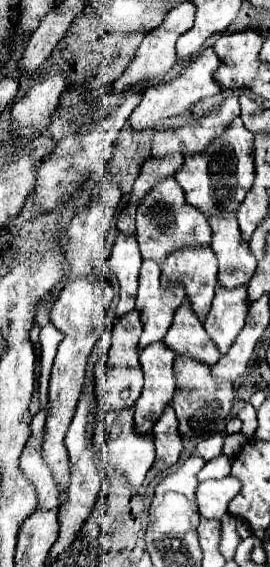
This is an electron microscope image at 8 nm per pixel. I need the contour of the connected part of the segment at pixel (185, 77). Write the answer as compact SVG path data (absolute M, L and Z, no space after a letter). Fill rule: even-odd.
M206 48L198 58L194 58L178 76L160 82L160 84L152 84L146 88L142 102L138 104L138 108L130 114L130 124L134 130L144 130L144 128L156 128L162 124L164 118L174 118L184 114L194 102L206 98L206 96L214 96L222 92L222 86L216 82L214 72L220 68L220 58L216 58L214 48Z

